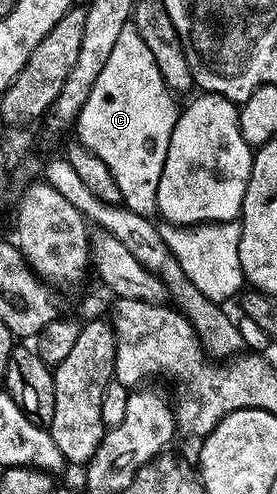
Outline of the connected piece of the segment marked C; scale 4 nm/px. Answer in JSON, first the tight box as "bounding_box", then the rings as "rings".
{"bounding_box":[76,26,180,217],"rings":[[[132,26],[120,30],[116,46],[112,46],[112,54],[80,110],[76,129],[81,144],[112,170],[123,203],[136,214],[153,217],[158,212],[158,187],[180,111],[174,100],[175,93],[166,85],[144,38]]]}

